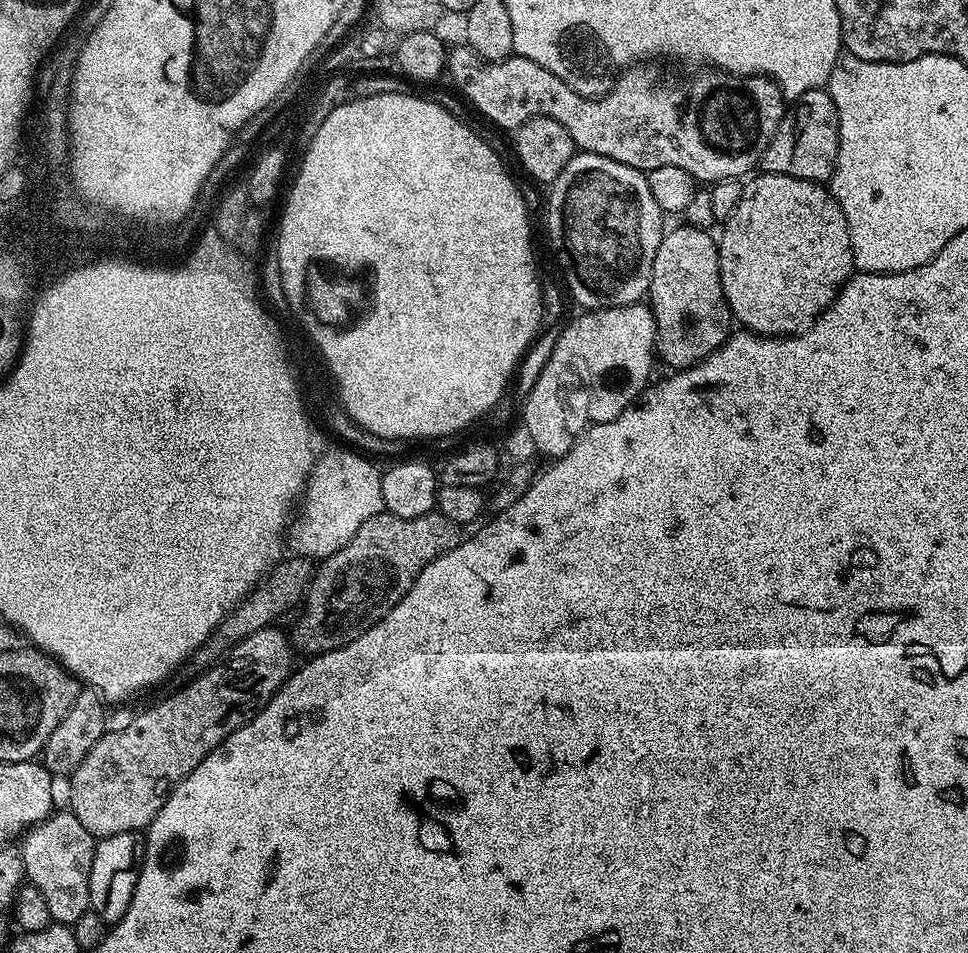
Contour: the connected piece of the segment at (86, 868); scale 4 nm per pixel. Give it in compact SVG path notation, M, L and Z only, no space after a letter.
M56 810L40 824L29 828L18 847L27 883L42 890L53 921L69 926L76 924L78 918L90 910L90 866L96 849L90 830L86 830L70 810Z

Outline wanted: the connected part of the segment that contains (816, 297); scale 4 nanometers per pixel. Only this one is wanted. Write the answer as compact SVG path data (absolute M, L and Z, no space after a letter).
M773 172L759 175L753 175L753 180L744 184L738 206L723 221L724 233L718 236L720 277L728 311L737 325L759 336L783 338L810 327L853 275L850 230L838 202L823 183Z

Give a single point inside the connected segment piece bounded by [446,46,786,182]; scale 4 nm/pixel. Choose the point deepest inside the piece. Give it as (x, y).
(715, 126)

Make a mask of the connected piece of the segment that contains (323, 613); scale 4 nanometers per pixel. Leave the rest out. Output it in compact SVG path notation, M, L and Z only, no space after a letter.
M435 510L418 518L398 518L383 511L363 522L348 544L315 569L308 584L304 613L290 628L293 645L313 657L354 642L407 594L427 564L460 544L460 532L461 525Z

